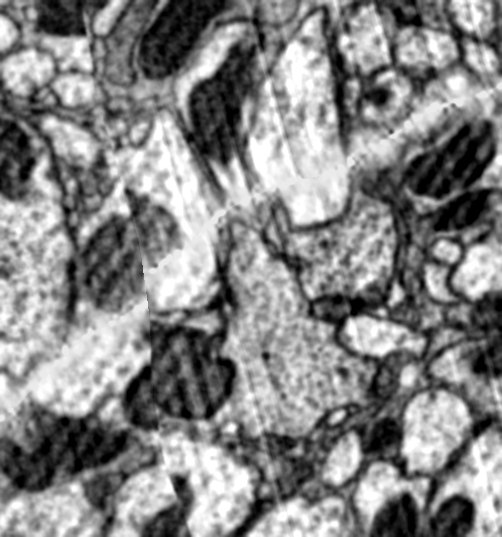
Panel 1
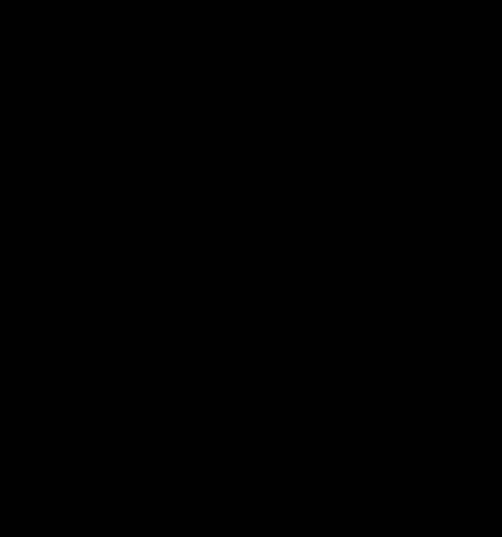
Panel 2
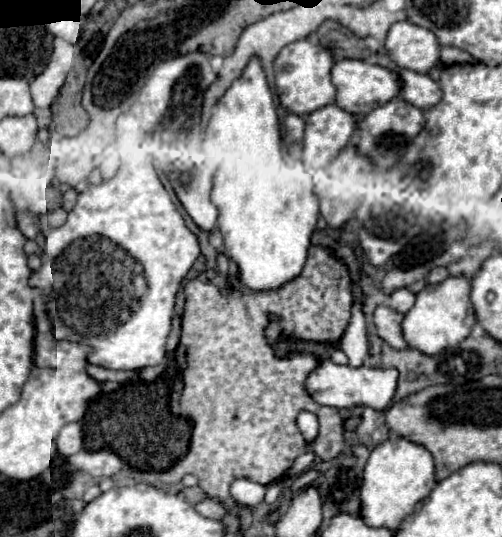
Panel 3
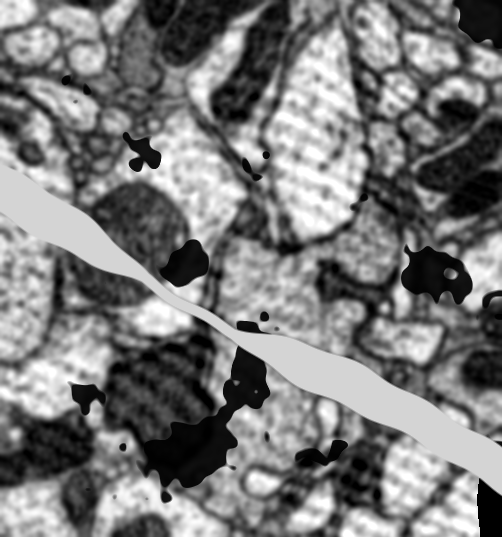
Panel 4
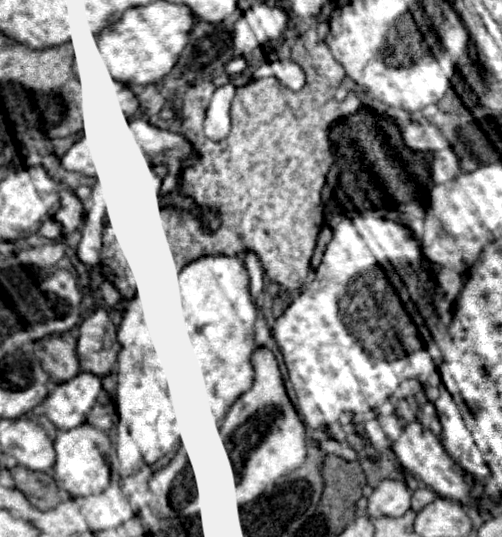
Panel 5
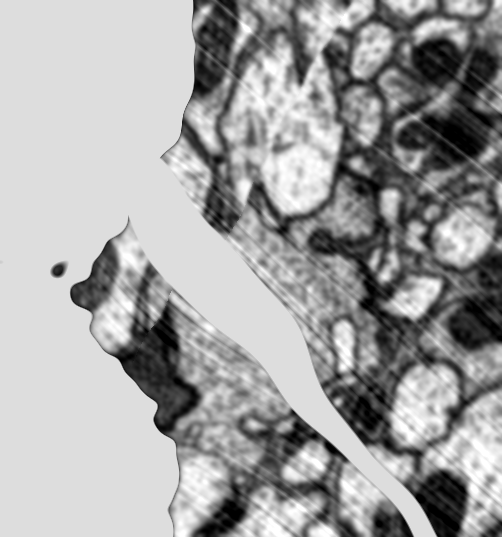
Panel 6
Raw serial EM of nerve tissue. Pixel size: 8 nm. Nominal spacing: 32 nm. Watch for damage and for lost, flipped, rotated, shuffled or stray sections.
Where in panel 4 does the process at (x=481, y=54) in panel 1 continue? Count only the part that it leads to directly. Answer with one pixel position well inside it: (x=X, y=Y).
(x=487, y=62)

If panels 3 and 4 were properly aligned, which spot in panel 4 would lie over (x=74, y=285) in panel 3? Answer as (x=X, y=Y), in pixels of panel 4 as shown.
(x=118, y=235)

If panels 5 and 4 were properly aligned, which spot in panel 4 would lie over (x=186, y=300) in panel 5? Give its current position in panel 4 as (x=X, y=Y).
(x=343, y=191)

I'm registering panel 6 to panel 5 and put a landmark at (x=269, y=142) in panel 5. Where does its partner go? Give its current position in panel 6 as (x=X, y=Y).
(x=248, y=366)

